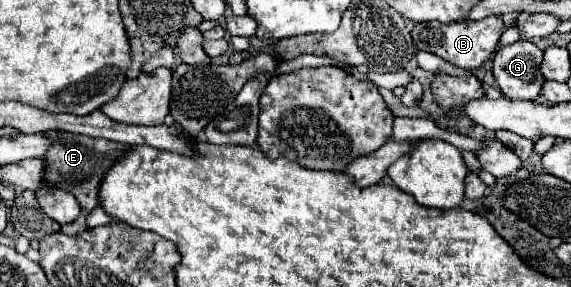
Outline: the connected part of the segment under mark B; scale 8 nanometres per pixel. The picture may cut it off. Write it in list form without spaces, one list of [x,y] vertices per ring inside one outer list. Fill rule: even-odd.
[[[486,17],[482,21],[460,21],[460,23],[450,23],[450,25],[428,21],[428,23],[414,25],[412,41],[418,49],[434,53],[452,65],[458,65],[464,69],[478,69],[488,59],[488,55],[498,47],[502,27],[504,23],[500,17]]]

